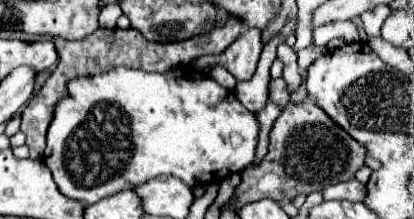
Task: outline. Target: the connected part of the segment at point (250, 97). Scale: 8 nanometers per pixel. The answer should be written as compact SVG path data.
M274 36L262 50L258 68L254 72L254 76L246 82L238 82L236 84L236 96L238 100L250 110L250 112L260 112L266 102L268 102L268 86L270 86L270 66L276 58L276 46L284 42L284 36Z

